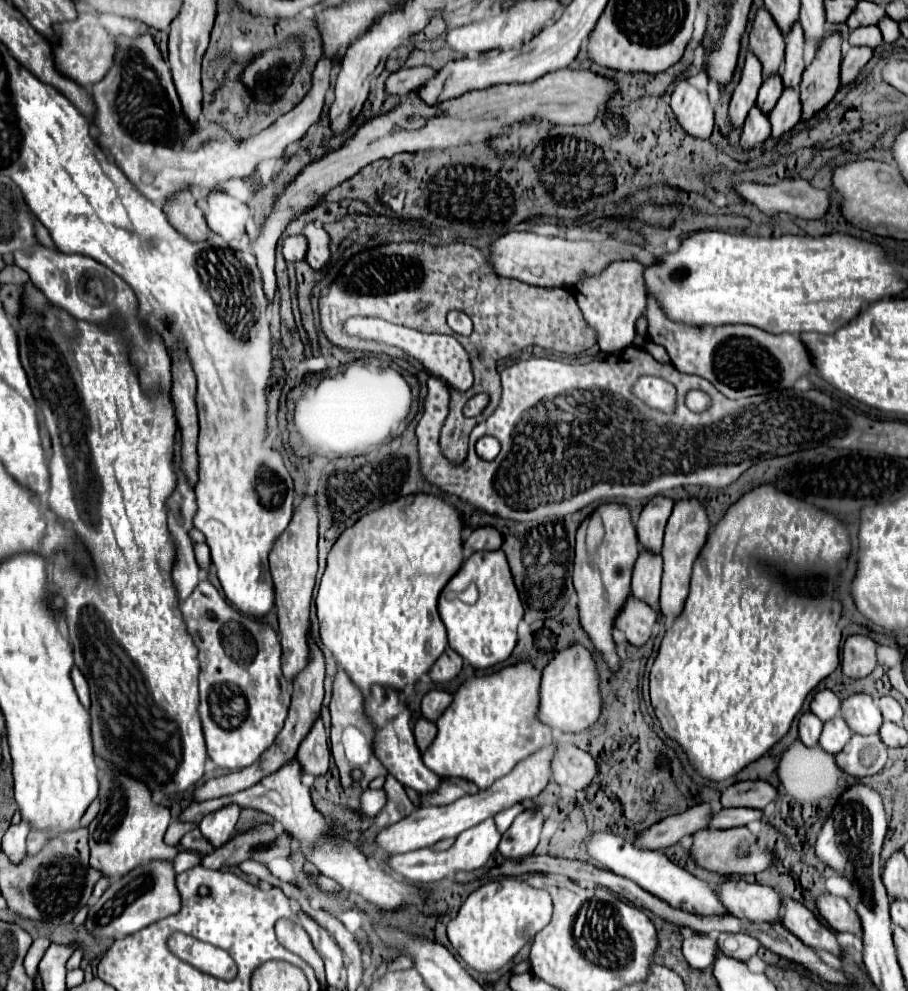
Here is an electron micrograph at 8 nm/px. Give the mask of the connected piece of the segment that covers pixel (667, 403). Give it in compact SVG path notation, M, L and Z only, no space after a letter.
M641 376L631 390L635 398L639 398L643 404L647 404L653 410L659 410L663 414L675 412L677 390L675 386L671 386L671 382L659 376Z

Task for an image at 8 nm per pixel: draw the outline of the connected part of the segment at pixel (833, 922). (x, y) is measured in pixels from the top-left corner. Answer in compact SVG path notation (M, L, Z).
M821 894L817 898L817 910L835 932L859 932L861 930L857 912L851 910L849 902L841 896Z

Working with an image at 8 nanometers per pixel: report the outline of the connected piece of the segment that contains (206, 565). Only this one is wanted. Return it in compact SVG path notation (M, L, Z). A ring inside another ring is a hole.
M195 543L196 560L205 572L209 572L211 566L210 550L206 543Z

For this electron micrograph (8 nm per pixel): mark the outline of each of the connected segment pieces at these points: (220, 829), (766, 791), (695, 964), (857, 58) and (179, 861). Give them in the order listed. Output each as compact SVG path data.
M231 804L227 808L213 812L213 814L207 814L201 820L199 830L207 840L211 840L213 848L221 848L227 844L227 840L233 838L237 818L239 818L239 806Z
M763 780L737 782L723 792L721 804L723 808L745 806L745 808L765 810L767 804L775 802L775 798L777 798L777 788L773 788L769 782L763 782Z
M695 932L683 940L683 956L689 962L689 966L697 970L711 966L717 958L717 950L719 950L717 940L707 934Z
M851 46L841 62L841 84L851 84L857 78L859 70L871 60L871 56L873 50L869 46Z
M179 852L173 858L173 870L175 870L175 874L181 874L185 870L191 870L191 868L199 866L199 862L201 862L201 858L197 854L193 854L193 852Z

